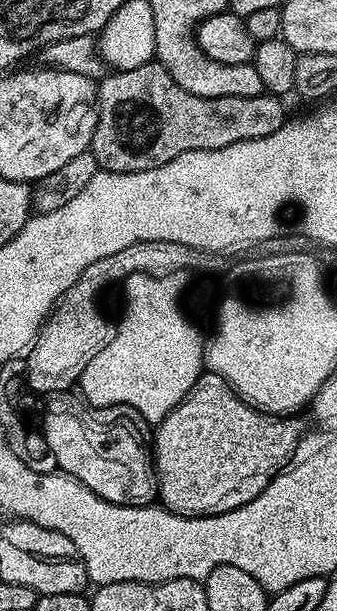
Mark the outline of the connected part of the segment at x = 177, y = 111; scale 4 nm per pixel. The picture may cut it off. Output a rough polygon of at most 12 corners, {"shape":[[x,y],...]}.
{"shape":[[158,61],[98,82],[90,152],[136,173],[273,135],[284,98],[194,97]]}

